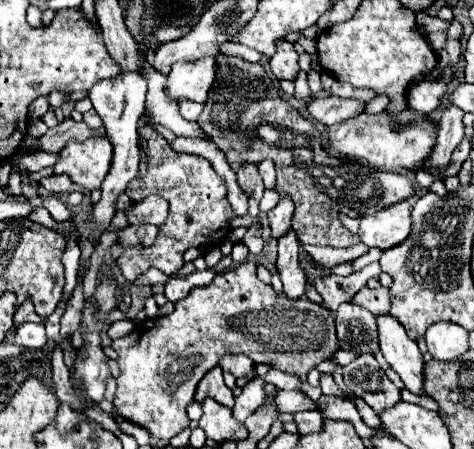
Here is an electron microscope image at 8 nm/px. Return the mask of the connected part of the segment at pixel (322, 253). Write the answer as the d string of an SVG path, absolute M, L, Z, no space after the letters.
M362 242L349 248L304 245L304 249L316 262L328 267L333 267L350 260L355 260L369 251L369 247Z

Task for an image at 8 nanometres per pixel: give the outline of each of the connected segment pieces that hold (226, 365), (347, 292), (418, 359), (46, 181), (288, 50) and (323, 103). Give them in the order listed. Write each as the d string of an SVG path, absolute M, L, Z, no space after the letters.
M231 354L231 356L223 356L219 366L223 368L223 372L229 372L233 374L235 378L243 378L243 376L249 376L253 372L253 360L243 356L243 354Z
M373 262L359 272L353 272L351 276L335 276L335 274L321 274L321 276L305 274L305 276L313 280L313 286L321 294L323 304L331 312L335 312L339 304L349 302L367 284L369 278L379 276L379 274L381 274L381 266L379 262Z
M379 314L379 348L391 368L401 376L405 388L415 394L425 394L423 390L423 356L417 342L411 340L405 328L391 314Z
M53 174L49 178L43 178L41 184L49 194L61 194L61 192L69 192L73 188L73 182L67 174Z
M277 40L277 52L271 56L269 64L271 64L271 70L277 78L285 78L285 80L293 80L299 72L299 66L297 66L297 52L293 50L293 44L291 42L285 42L285 40Z
M317 96L307 102L307 112L313 120L329 126L339 124L351 116L357 116L363 112L363 104L359 100L341 100L335 96Z

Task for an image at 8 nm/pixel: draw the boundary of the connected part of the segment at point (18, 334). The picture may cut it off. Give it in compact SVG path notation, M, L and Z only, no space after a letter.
M23 322L23 324L13 324L7 330L7 336L3 344L17 344L25 348L41 348L47 340L43 324L33 324L33 322Z

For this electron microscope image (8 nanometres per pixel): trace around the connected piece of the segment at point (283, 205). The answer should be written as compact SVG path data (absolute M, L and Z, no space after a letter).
M281 196L279 204L267 212L267 218L269 218L269 226L271 226L271 232L275 238L283 236L289 226L291 226L291 216L293 216L293 202L291 202L291 196Z

